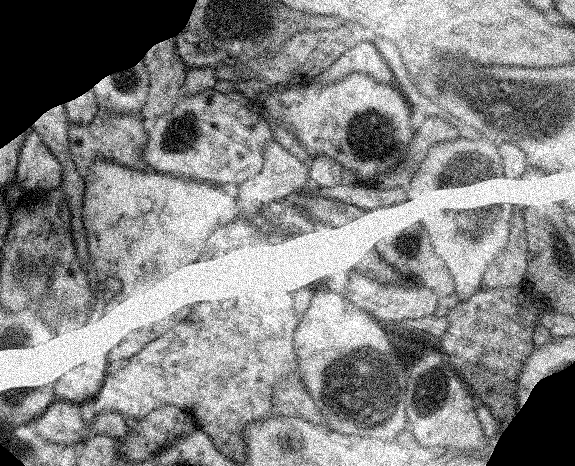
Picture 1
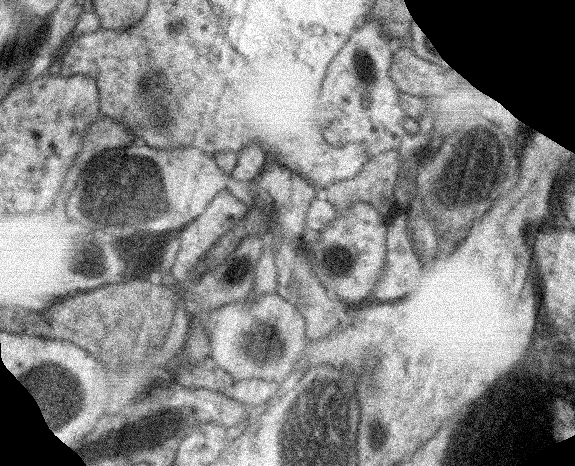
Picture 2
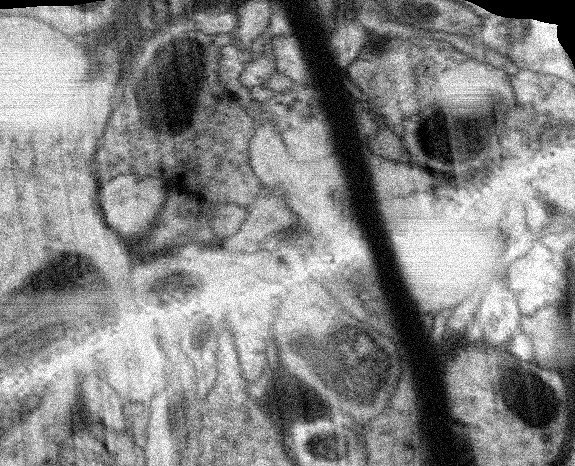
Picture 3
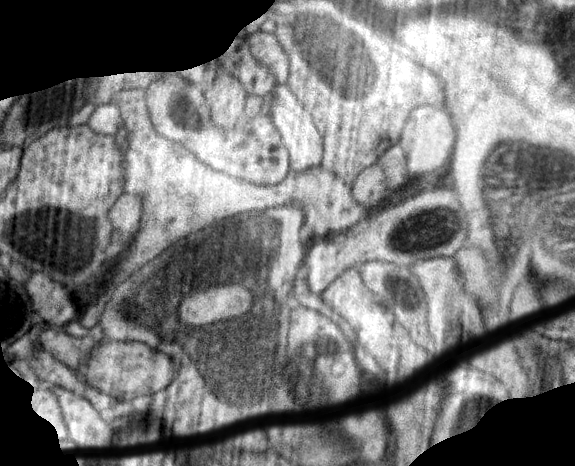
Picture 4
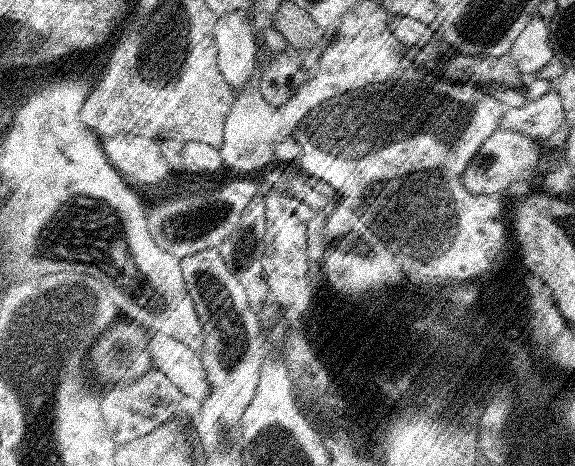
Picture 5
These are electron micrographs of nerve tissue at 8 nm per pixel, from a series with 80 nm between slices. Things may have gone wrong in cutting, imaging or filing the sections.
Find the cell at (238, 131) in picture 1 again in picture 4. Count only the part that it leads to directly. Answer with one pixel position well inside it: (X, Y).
(256, 150)

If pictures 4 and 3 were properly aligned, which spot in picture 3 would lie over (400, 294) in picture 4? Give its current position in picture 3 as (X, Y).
(202, 325)

